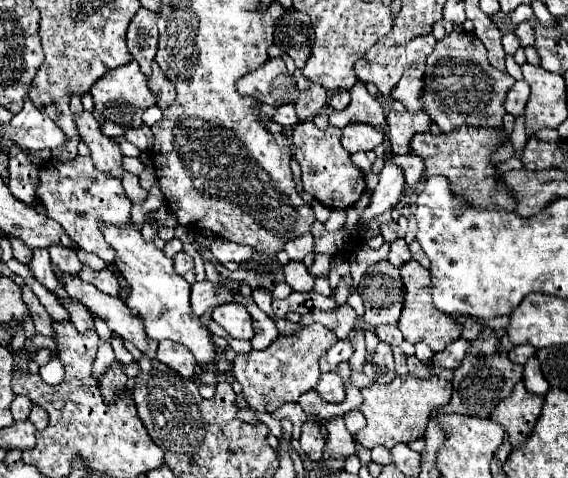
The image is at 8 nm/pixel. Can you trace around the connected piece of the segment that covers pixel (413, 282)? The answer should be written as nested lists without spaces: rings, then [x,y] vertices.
[[[409,260],[407,264],[401,266],[401,280],[405,286],[403,310],[399,316],[399,330],[403,332],[403,338],[411,344],[425,342],[433,352],[443,352],[451,342],[459,338],[459,326],[455,326],[453,316],[435,310],[435,306],[431,304],[431,276],[421,264]]]

